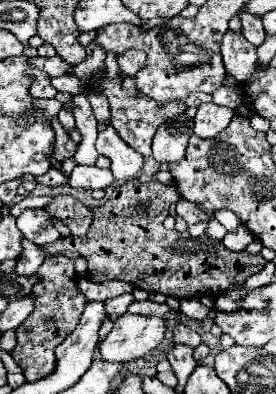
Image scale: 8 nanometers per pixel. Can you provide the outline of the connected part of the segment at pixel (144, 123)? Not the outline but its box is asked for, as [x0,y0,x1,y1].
[88,50,186,156]

